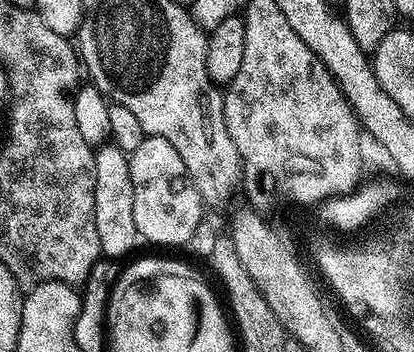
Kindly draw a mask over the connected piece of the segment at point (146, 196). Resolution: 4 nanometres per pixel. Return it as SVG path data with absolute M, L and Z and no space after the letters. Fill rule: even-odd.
M145 135L142 145L128 155L130 185L134 189L134 225L141 240L149 239L160 247L191 244L192 235L201 226L202 200L192 178L178 157L178 149L157 135Z

